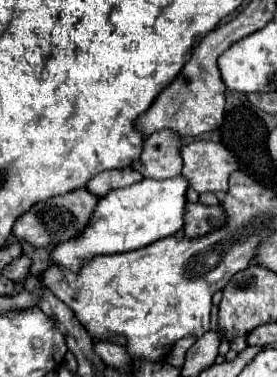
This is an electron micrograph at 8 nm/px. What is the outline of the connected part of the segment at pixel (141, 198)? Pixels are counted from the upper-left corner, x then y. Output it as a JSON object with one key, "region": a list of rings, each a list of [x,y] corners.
{"region":[[[178,175],[162,181],[142,179],[130,187],[110,191],[108,195],[100,197],[86,229],[74,241],[58,243],[50,253],[50,261],[62,269],[78,273],[82,263],[90,261],[94,255],[114,255],[142,249],[162,237],[178,233],[184,225],[182,217],[186,205],[186,189],[188,181]]]}

